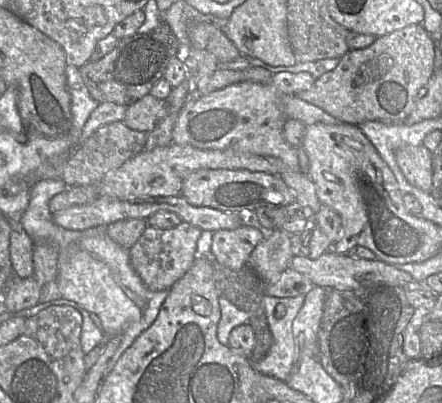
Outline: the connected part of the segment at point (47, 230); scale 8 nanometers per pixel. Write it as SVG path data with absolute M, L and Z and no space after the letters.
M42 179L35 182L30 188L29 205L23 214L20 225L30 236L33 243L47 243L55 245L58 249L56 281L62 298L79 304L89 313L96 314L101 320L101 330L108 335L121 334L121 342L112 358L113 364L120 354L129 348L135 339L149 328L158 316L160 307L164 302L168 290L151 291L142 282L132 268L129 251L113 241L106 233L106 227L94 227L84 231L67 230L57 225L49 210L50 200L64 191L68 185L61 179Z

